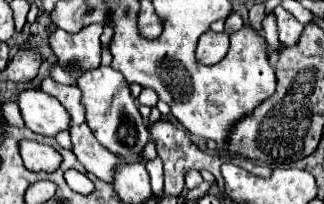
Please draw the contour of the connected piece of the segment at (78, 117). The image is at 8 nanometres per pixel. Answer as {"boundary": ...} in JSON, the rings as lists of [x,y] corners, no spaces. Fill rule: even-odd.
{"boundary":[[[46,78],[42,82],[42,92],[58,98],[58,102],[70,112],[71,127],[80,125],[86,121],[85,109],[80,102],[82,92],[76,86],[68,86],[54,82],[52,78]]]}

